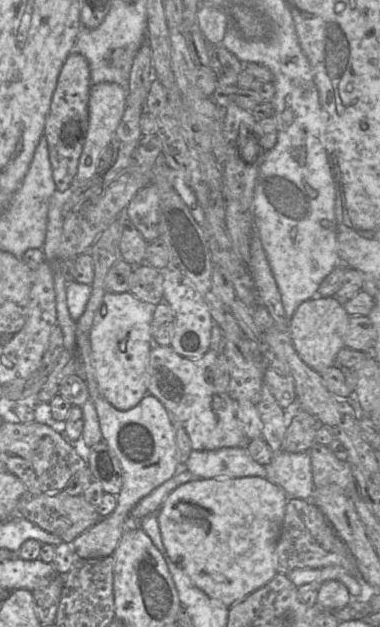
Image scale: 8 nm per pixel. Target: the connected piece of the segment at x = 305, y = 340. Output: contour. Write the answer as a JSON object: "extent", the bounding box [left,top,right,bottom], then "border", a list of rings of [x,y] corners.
{"extent":[287,296,349,374],"border":[[[315,296],[298,306],[289,320],[287,332],[299,357],[321,374],[335,365],[338,352],[346,346],[349,318],[343,303],[336,296]]]}

